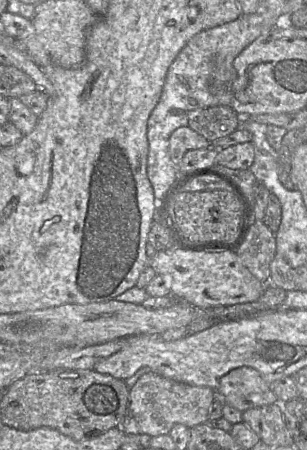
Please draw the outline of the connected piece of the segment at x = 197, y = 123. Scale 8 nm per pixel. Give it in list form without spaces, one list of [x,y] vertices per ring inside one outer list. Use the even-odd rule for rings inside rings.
[[[217,105],[191,110],[188,113],[188,126],[212,142],[237,130],[241,119],[232,106]]]

